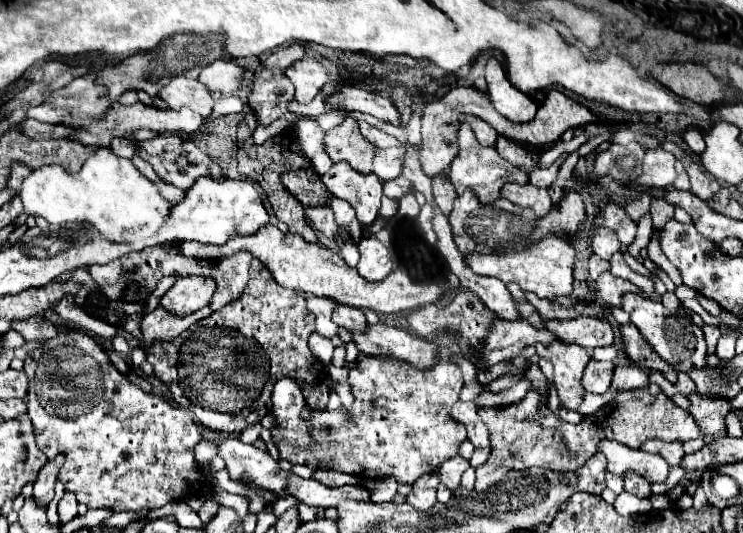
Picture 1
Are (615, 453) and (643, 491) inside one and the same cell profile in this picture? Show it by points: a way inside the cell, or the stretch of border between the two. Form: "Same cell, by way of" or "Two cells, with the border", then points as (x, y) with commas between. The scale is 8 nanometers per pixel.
Two cells, with the border (623, 476), (628, 471), (635, 471), (636, 473), (639, 473), (642, 477), (645, 477), (648, 480), (648, 483), (651, 484)

